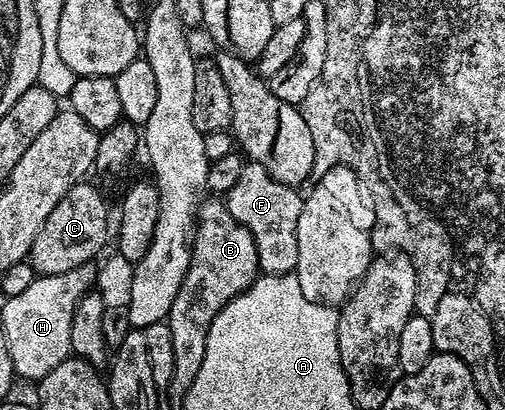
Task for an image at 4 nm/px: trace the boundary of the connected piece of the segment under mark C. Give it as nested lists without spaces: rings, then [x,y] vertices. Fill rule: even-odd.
[[[87,184],[74,185],[63,196],[61,203],[53,207],[49,219],[45,219],[29,254],[36,274],[64,273],[76,269],[78,265],[94,262],[94,257],[102,251],[107,241],[107,201],[99,194],[97,186]]]

